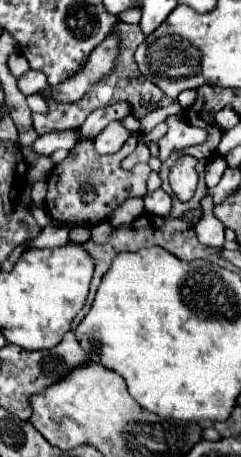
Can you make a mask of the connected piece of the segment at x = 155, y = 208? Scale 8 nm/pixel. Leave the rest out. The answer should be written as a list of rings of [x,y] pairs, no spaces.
[[[157,189],[157,191],[145,195],[145,211],[151,215],[165,217],[165,215],[169,215],[171,207],[173,207],[173,199],[163,189]]]

